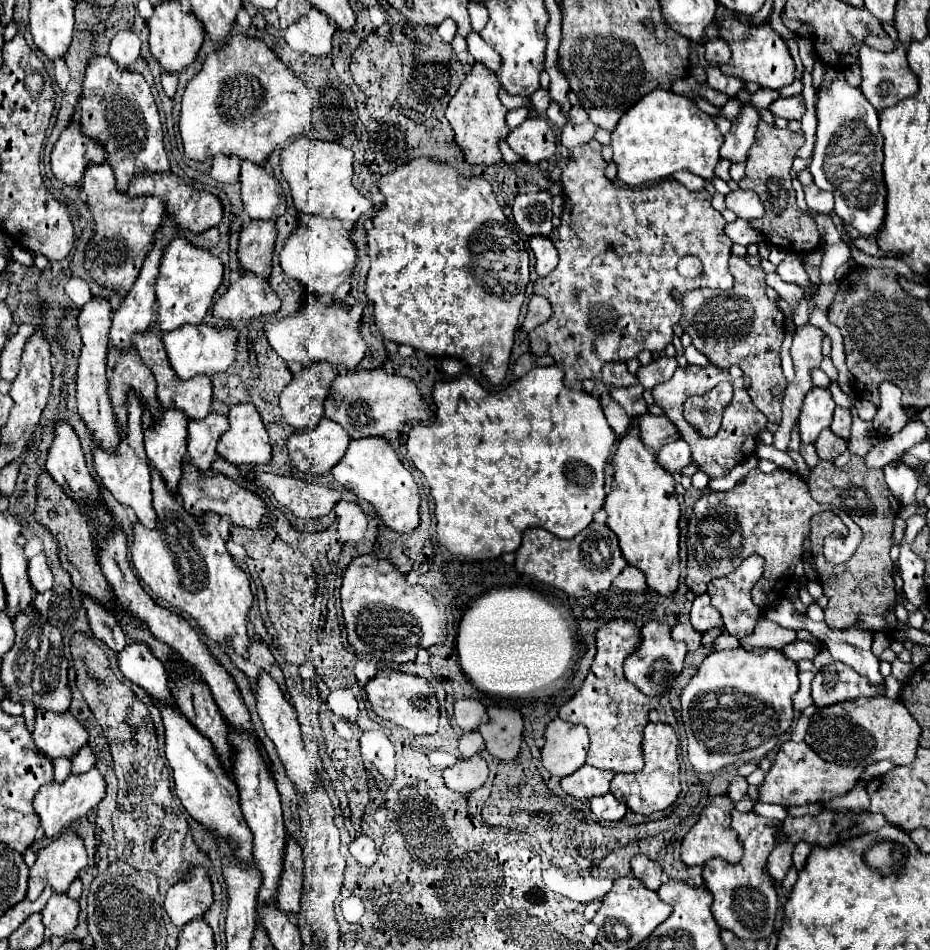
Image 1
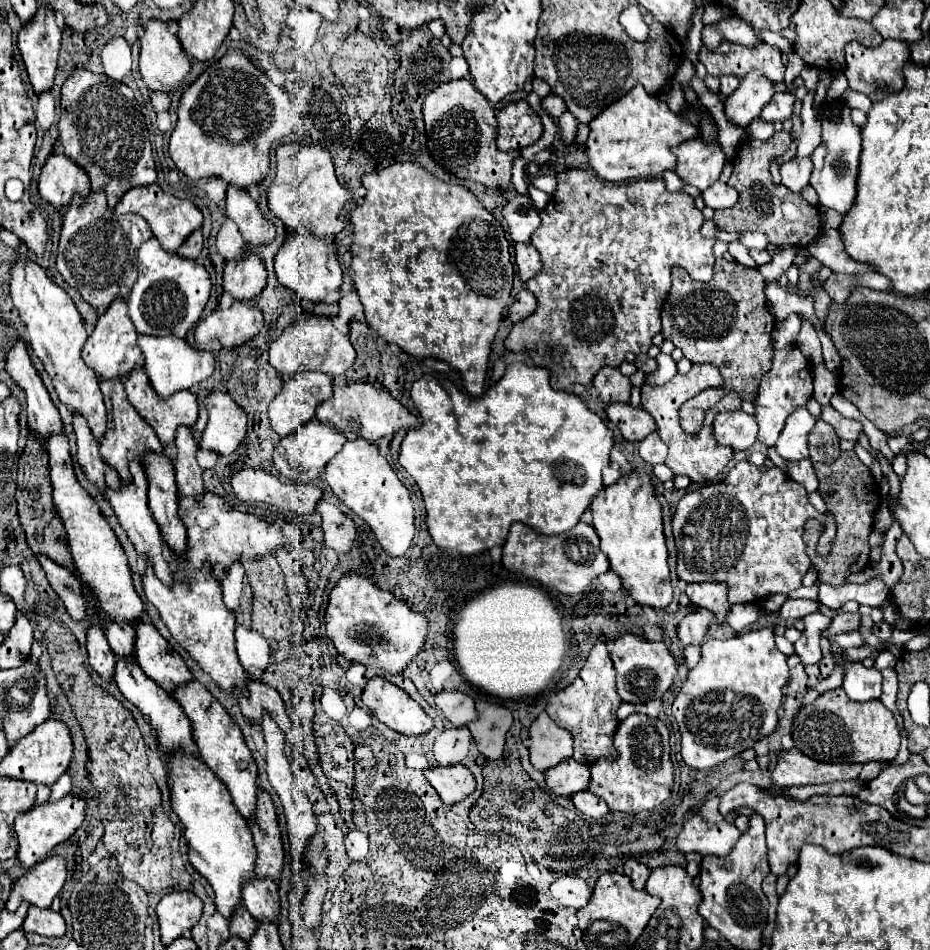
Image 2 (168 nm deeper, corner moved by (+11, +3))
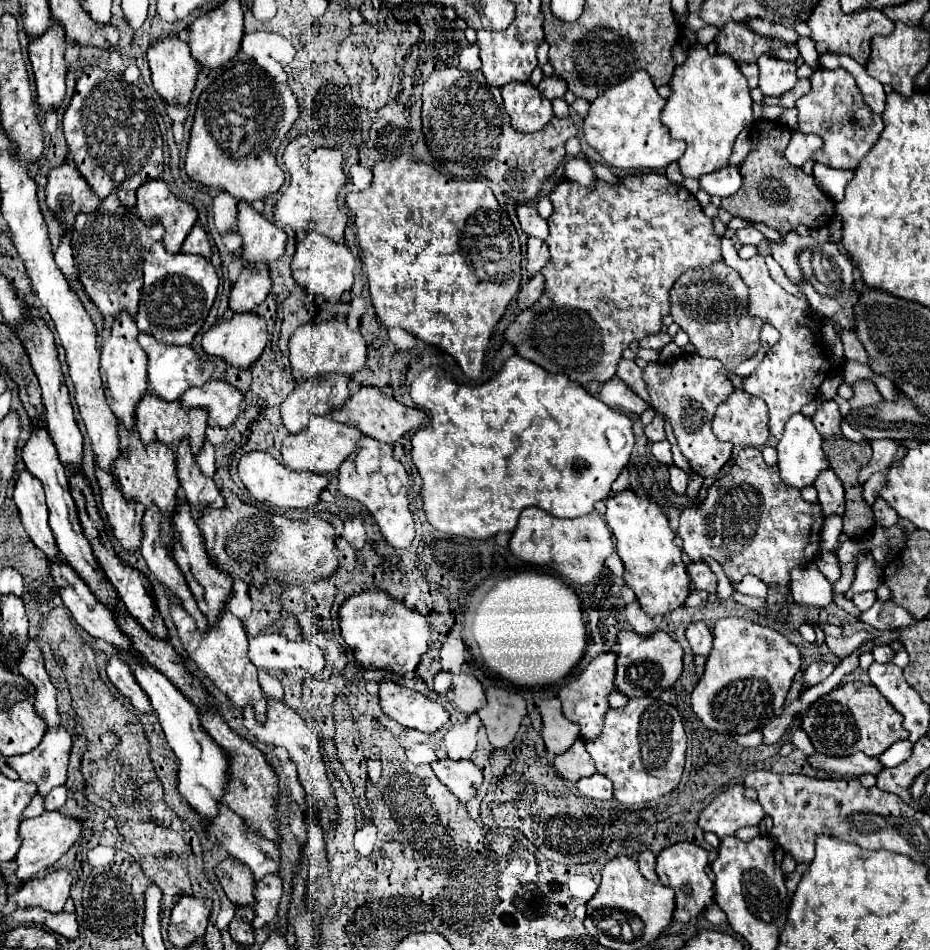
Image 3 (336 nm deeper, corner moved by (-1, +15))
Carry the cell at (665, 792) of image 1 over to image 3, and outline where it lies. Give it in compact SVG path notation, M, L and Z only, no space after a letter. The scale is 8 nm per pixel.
M631 698L627 706L605 714L601 736L585 742L585 748L595 760L597 772L613 780L615 800L641 804L669 794L679 784L685 766L685 744L683 720L671 704L655 698Z

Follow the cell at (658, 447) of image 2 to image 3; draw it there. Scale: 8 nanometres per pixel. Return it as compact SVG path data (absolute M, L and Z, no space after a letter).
M655 414L655 418L651 420L651 424L645 426L645 436L647 436L651 442L665 440L665 420L663 420L661 414Z

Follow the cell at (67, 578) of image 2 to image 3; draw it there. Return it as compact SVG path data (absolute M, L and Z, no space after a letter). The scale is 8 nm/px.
M23 470L17 476L17 484L13 490L13 502L19 510L21 524L25 532L29 534L31 542L41 548L49 560L57 560L57 544L49 528L49 510L45 504L45 492L43 484L31 476L27 470Z

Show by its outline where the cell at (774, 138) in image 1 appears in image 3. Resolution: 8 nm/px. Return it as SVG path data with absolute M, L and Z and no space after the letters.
M757 120L749 134L751 150L739 166L743 184L737 194L721 200L721 208L733 216L745 216L761 222L773 230L779 230L781 234L795 230L799 224L809 228L827 226L835 216L835 202L815 184L813 176L805 174L801 168L793 168L785 158L783 152L791 140L791 130L781 122Z

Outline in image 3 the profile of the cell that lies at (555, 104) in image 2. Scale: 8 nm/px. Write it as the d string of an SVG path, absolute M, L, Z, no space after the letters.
M553 74L553 76L543 76L543 80L537 84L537 90L541 92L541 96L553 100L553 98L563 98L563 94L567 92L567 84L565 80Z

